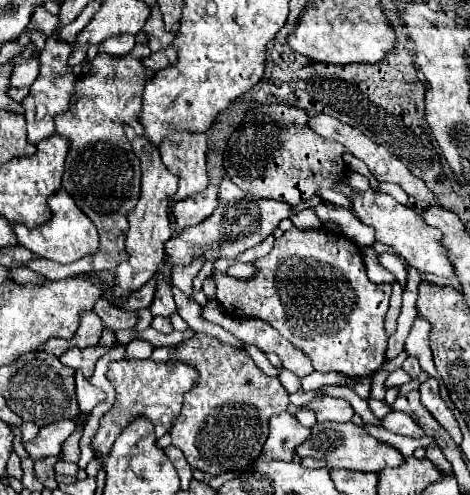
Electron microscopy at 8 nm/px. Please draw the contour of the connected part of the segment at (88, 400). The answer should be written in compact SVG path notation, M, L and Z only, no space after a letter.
M81 372L75 374L75 392L77 392L77 402L79 402L79 412L83 414L89 414L99 402L105 400L105 392L95 388L89 380L85 380Z

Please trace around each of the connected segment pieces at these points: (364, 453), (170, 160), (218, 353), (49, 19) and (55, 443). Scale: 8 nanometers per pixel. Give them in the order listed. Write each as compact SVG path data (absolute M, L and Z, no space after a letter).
M317 422L311 428L309 438L301 446L297 446L295 452L301 458L307 458L307 456L319 458L327 462L327 468L347 468L347 470L361 470L361 472L381 472L387 466L395 468L403 464L403 456L395 448L383 442L377 442L373 436L369 436L361 426L355 426L353 422L345 422L345 424Z
M175 130L159 144L159 152L163 164L171 172L179 174L179 188L171 202L205 190L205 186L209 184L205 170L205 154L207 154L205 132Z
M199 332L173 348L169 360L195 366L199 380L185 394L181 414L169 430L171 444L185 454L191 468L209 472L211 476L251 466L269 436L269 418L289 406L287 390L279 378L271 378L257 368L245 350L223 344L213 336Z
M37 6L33 12L33 20L31 20L29 28L39 28L49 36L57 28L57 22L59 22L57 16L51 16L43 6Z
M61 420L61 422L53 422L45 428L39 430L39 434L25 442L25 450L29 452L29 456L33 460L41 460L47 456L57 456L61 452L61 444L65 442L65 438L75 430L75 420Z

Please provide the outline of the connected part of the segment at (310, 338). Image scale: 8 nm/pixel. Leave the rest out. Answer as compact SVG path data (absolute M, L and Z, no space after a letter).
M291 228L289 232L285 232L281 238L275 240L275 246L273 250L265 256L265 258L259 258L255 260L255 276L249 278L249 280L241 280L241 278L233 278L233 276L227 276L227 274L217 274L217 300L221 302L221 306L225 308L227 314L231 316L237 316L237 318L259 318L259 320L265 320L269 322L273 328L279 330L279 334L283 338L287 338L289 342L293 342L297 348L301 348L311 360L313 360L313 368L319 370L319 372L339 372L347 378L359 378L359 376L373 376L379 366L385 362L385 350L387 350L387 334L383 330L383 318L385 318L385 312L389 308L389 296L391 296L391 284L373 284L369 278L367 278L367 272L365 272L365 262L359 254L359 248L349 240L345 238L339 230L327 230L327 228L317 228L317 230L299 230L299 228Z

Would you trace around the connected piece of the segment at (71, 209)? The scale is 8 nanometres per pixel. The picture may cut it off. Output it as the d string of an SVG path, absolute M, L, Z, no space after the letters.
M59 190L59 192L51 194L49 206L51 206L53 216L51 216L51 220L47 224L37 226L35 230L29 230L23 224L13 226L19 244L25 246L25 248L29 248L31 252L35 252L41 258L47 258L47 260L53 260L53 262L59 262L59 264L71 264L71 262L87 256L87 254L95 254L97 252L97 244L99 244L97 228L75 206L75 202L71 200L71 196L67 192L63 192L63 190Z

